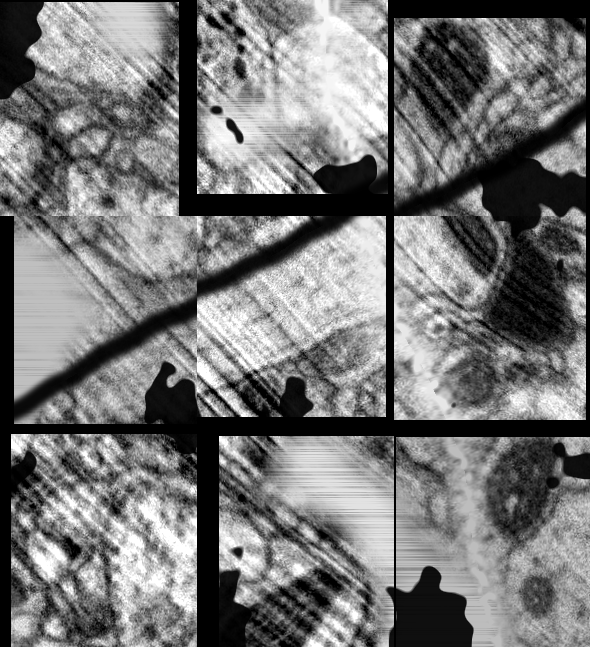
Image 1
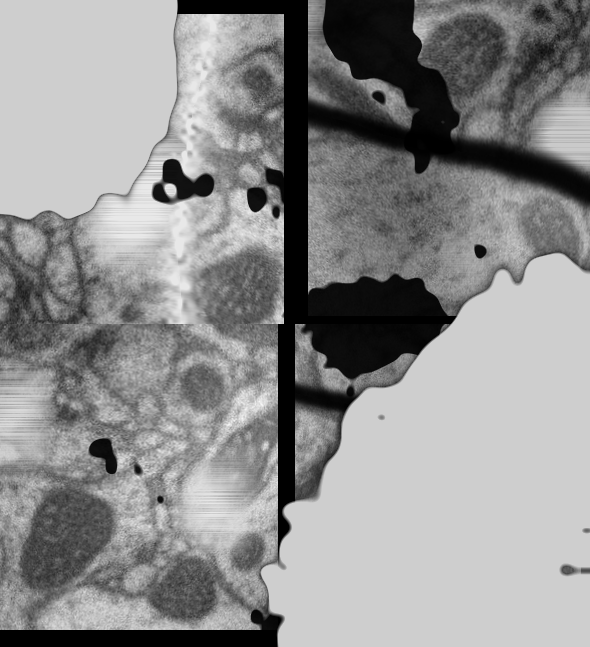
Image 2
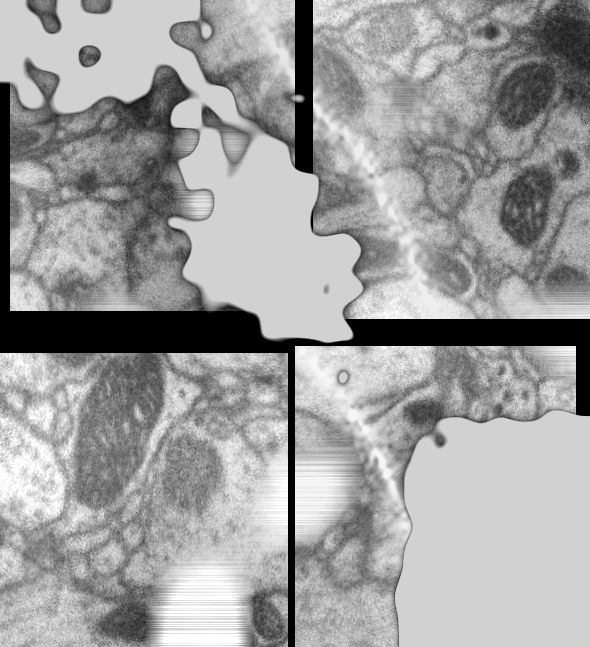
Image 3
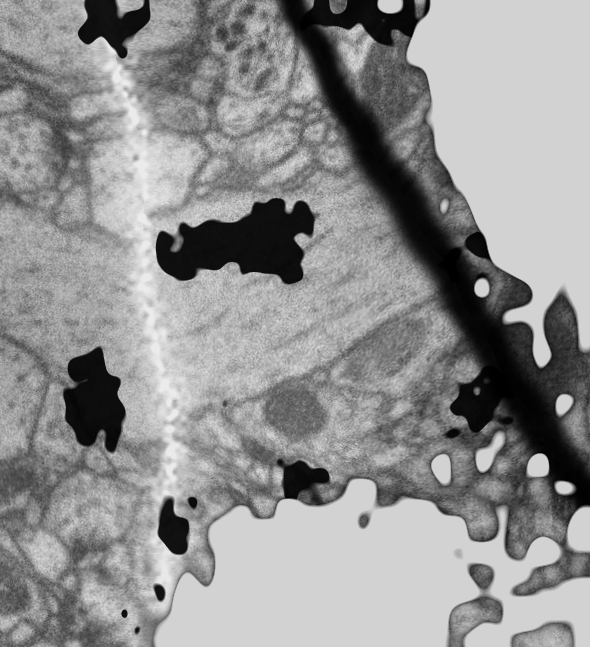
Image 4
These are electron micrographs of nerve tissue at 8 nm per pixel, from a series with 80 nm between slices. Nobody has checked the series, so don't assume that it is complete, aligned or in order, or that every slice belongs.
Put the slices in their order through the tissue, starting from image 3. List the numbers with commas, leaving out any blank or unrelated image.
3, 4, 1, 2

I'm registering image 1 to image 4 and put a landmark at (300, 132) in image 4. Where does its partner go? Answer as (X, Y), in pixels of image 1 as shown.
(296, 174)

